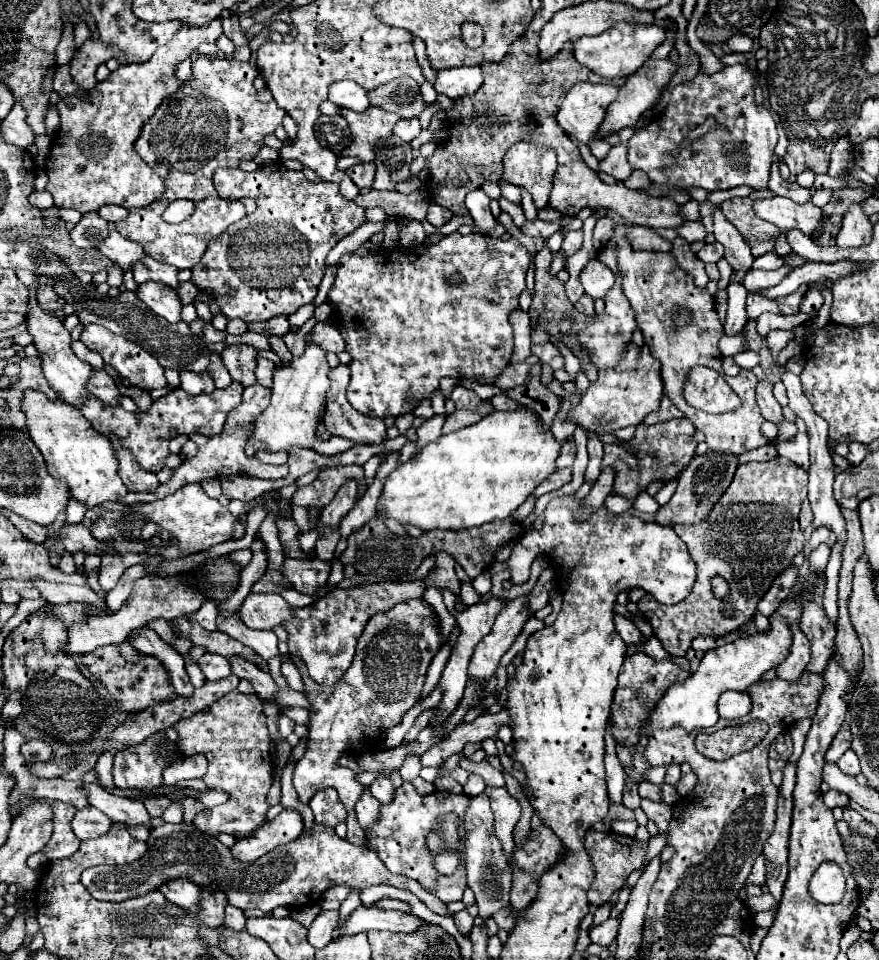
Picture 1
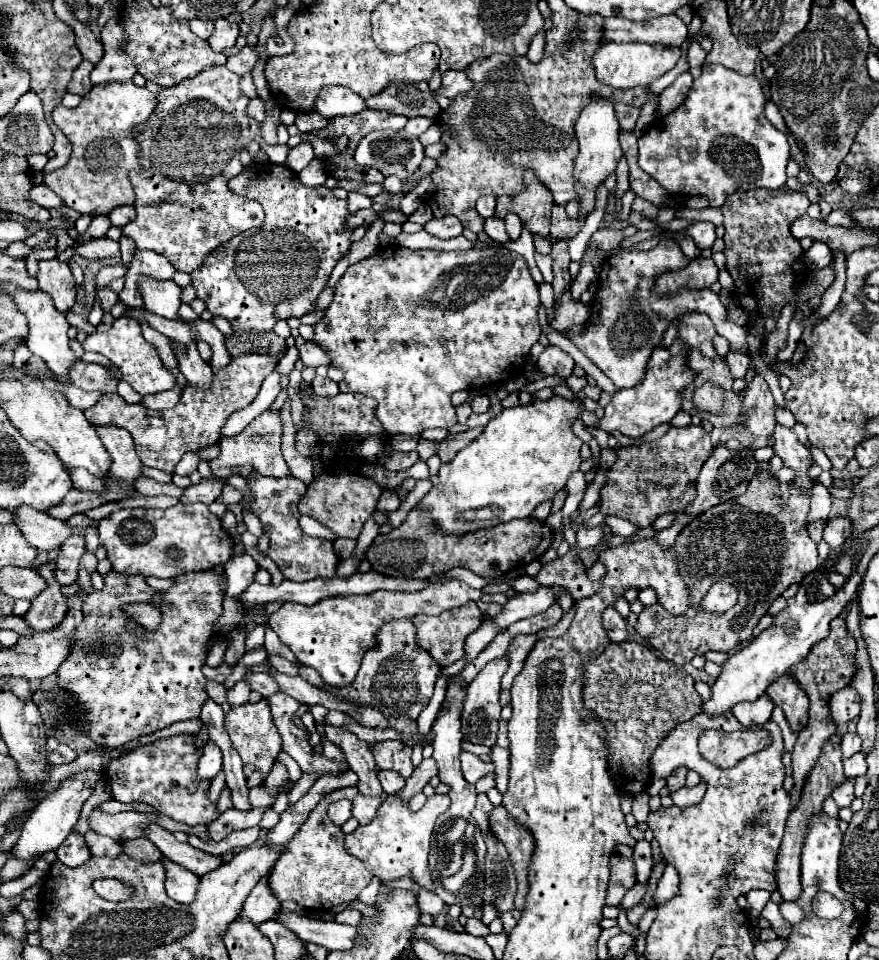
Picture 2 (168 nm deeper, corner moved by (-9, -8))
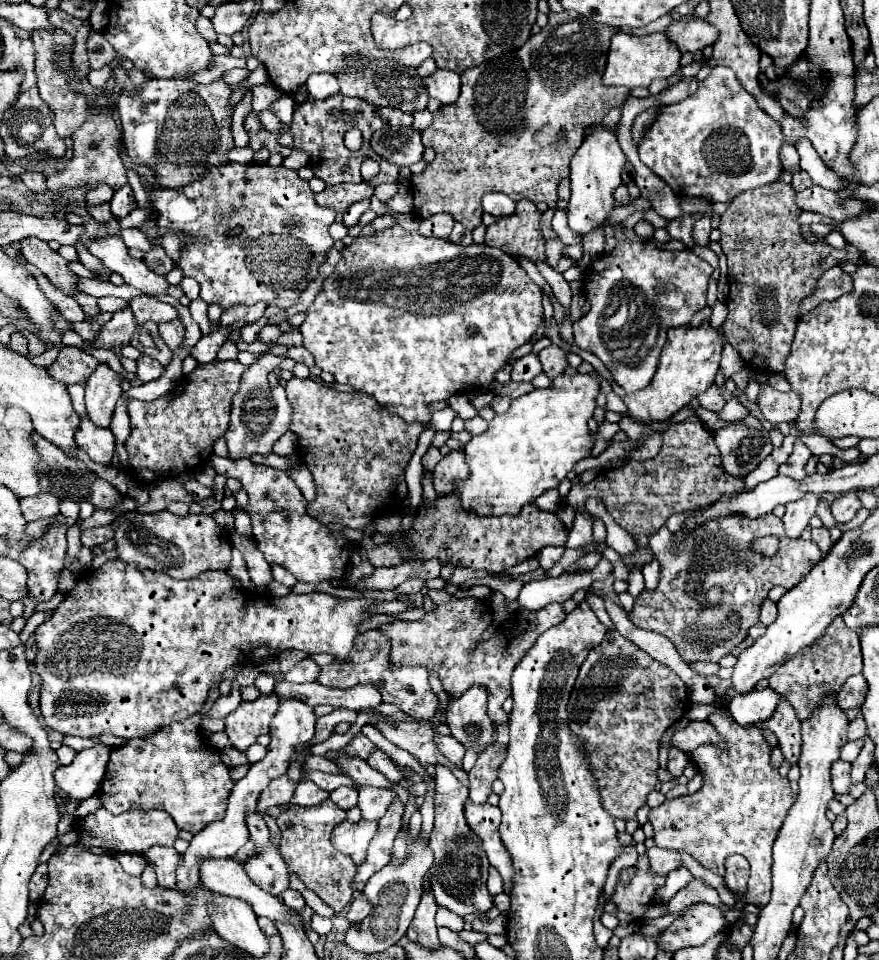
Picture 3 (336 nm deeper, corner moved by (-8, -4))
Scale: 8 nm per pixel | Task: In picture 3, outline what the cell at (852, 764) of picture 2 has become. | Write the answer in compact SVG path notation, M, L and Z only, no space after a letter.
M857 740L857 742L847 742L847 744L841 748L841 758L843 758L845 762L853 762L853 760L857 758L857 754L859 754L861 746L863 746L863 740Z

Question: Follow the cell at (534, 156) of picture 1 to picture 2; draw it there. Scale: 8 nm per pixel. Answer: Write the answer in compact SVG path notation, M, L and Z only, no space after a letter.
M528 170L524 176L526 190L516 196L502 196L498 198L496 206L496 218L504 218L508 212L514 212L520 216L520 220L526 224L530 234L540 234L544 238L550 236L550 210L554 206L552 194L548 188L544 188L538 178Z

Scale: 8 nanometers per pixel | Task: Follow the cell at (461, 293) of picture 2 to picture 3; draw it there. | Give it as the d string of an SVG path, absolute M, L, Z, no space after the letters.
M401 226L387 228L383 232L377 232L371 238L357 238L351 246L343 248L343 260L337 264L333 274L325 280L323 292L315 298L311 308L307 310L305 322L299 326L303 334L303 344L305 348L315 356L315 364L331 372L335 376L335 382L353 386L357 390L363 390L371 394L381 408L385 408L389 414L401 416L407 424L419 422L419 424L429 424L431 420L431 404L437 400L447 400L455 392L463 390L475 390L481 386L487 386L495 380L497 370L501 370L507 362L513 350L523 346L525 342L531 340L531 336L537 332L537 328L543 322L543 306L541 306L541 288L527 276L527 272L519 266L517 260L513 260L507 252L493 248L489 244L453 244L449 240L441 238L427 238L421 236L419 232L405 232Z

